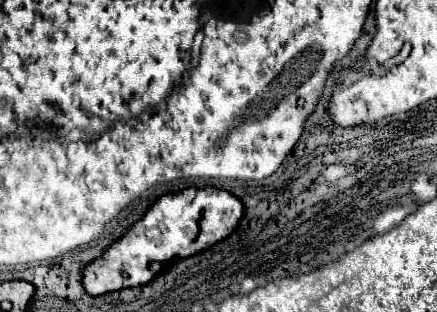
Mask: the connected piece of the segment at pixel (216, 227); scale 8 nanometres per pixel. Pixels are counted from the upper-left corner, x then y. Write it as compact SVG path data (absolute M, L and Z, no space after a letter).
M190 187L176 195L164 195L120 241L116 241L110 249L104 251L100 259L86 267L82 283L90 295L104 295L128 287L142 287L156 277L156 273L150 269L152 263L170 265L174 261L210 249L214 243L232 235L242 217L242 201L222 189Z

